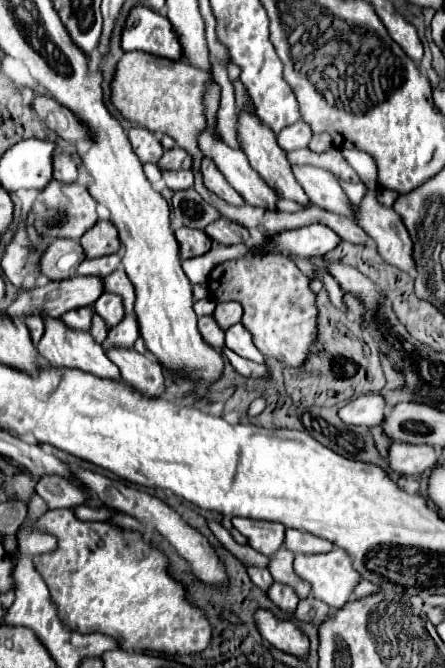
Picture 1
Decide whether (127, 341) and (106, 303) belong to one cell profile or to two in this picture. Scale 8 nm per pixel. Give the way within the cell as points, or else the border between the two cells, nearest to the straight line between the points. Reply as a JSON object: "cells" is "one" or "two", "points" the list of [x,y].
{"cells":"two","points":[[108,330],[115,329],[115,326],[118,326],[123,321],[123,318],[126,315]]}

